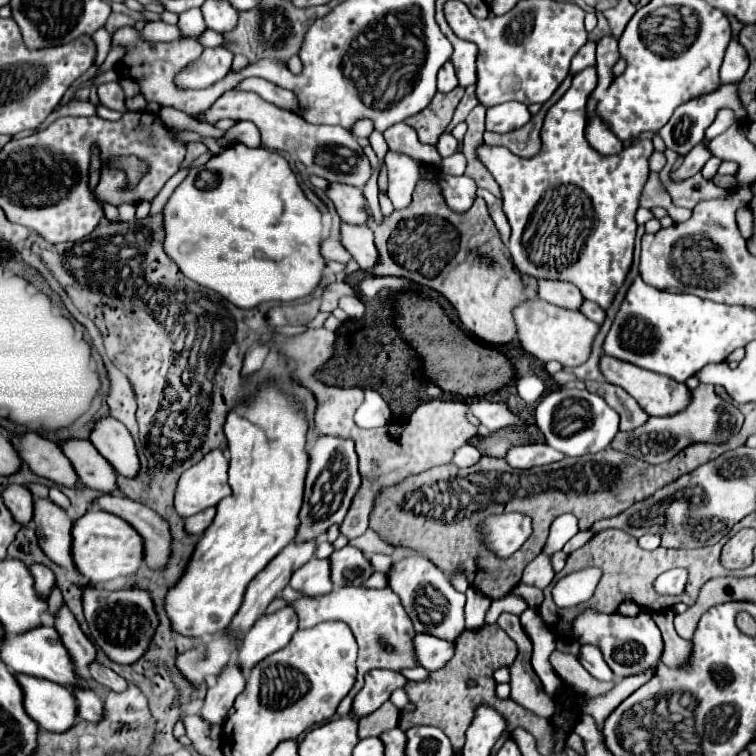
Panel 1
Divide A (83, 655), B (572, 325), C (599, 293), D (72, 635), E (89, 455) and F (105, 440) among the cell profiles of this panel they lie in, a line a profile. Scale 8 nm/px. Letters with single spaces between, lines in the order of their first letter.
A D
B
C
E
F

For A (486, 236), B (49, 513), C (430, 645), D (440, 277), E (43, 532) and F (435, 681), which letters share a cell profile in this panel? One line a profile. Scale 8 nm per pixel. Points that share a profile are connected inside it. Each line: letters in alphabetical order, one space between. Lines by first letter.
A D
B E
C
F

